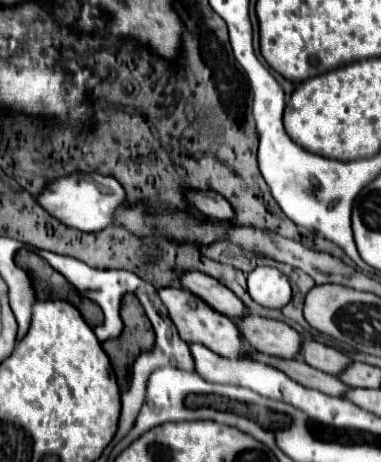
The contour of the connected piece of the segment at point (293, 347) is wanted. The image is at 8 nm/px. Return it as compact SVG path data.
M250 315L240 319L238 327L244 335L244 341L248 341L248 347L252 347L258 353L280 359L300 357L304 337L282 321Z

